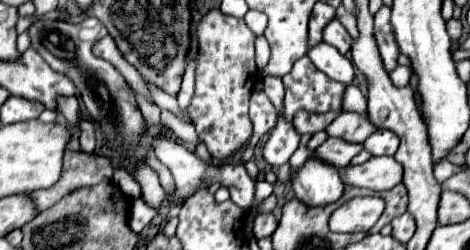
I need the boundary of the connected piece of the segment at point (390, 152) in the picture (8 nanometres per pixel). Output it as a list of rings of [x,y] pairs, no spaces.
[[[378,130],[374,132],[366,142],[364,148],[372,154],[372,156],[394,156],[398,150],[398,136],[390,130]]]

